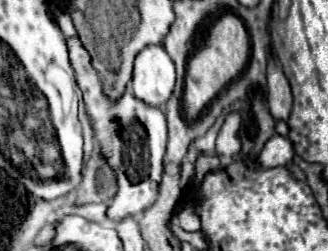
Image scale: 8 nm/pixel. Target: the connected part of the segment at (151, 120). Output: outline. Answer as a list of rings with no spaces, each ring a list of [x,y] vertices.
[[[78,38],[66,40],[70,50],[70,64],[76,70],[76,80],[80,90],[84,92],[86,112],[92,120],[94,128],[94,140],[100,144],[102,154],[108,158],[110,166],[116,170],[118,176],[118,192],[108,208],[108,218],[122,220],[128,216],[138,216],[142,210],[154,204],[158,194],[158,184],[162,178],[162,158],[166,152],[166,140],[168,140],[168,126],[166,116],[160,108],[148,106],[140,102],[132,90],[126,90],[126,94],[116,102],[110,104],[102,96],[100,78],[96,70],[90,64],[88,52],[82,48]]]

